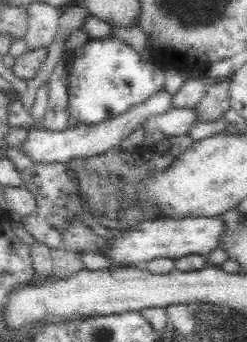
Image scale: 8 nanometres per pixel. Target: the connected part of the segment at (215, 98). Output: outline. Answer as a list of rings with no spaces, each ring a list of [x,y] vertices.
[[[226,80],[206,88],[207,94],[195,106],[198,122],[213,122],[225,116],[225,112],[230,110],[229,85],[229,80]]]

